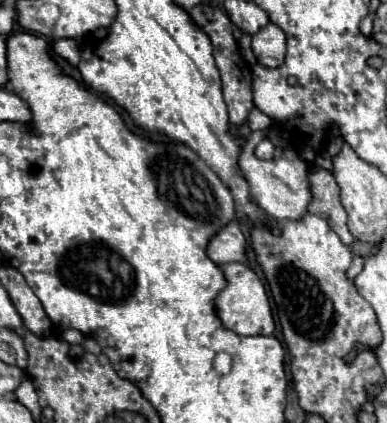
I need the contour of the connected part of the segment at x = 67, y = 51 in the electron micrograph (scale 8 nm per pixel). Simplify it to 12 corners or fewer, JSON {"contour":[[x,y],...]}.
{"contour":[[56,39],[50,47],[70,65],[80,61],[80,45],[74,39]]}

